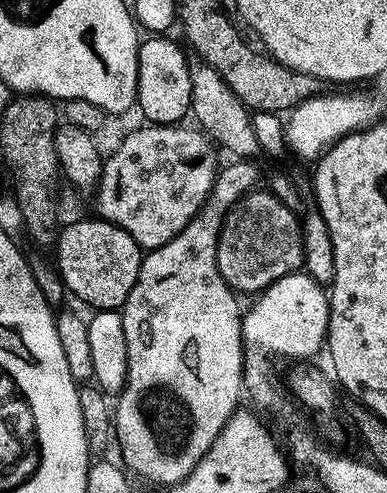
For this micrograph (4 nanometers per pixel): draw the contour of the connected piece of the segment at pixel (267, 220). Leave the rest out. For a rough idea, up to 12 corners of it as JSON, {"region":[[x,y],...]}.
{"region":[[257,188],[229,211],[217,267],[253,296],[305,264],[298,215]]}

